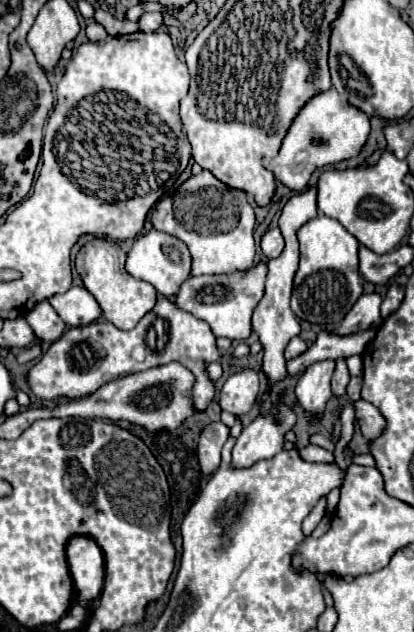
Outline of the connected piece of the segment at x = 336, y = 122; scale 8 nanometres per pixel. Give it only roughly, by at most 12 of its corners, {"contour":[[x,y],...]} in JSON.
{"contour":[[336,89],[296,117],[266,163],[292,191],[358,157],[370,133]]}

